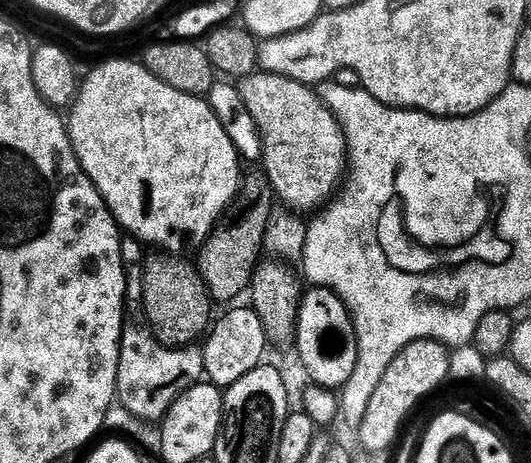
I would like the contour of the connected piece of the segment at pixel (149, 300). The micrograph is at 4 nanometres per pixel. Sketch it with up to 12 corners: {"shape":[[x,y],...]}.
{"shape":[[172,251],[143,262],[142,311],[184,348],[211,326],[199,268]]}

